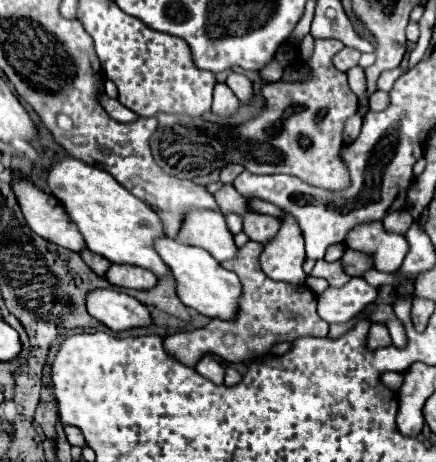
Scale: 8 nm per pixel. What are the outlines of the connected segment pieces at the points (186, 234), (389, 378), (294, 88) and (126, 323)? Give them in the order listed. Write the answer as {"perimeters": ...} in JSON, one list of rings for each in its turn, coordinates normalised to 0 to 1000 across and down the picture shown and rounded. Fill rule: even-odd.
{"perimeters":[[[[438,459],[411,502],[411,524],[470,537],[498,567],[544,558],[544,528],[507,459]]],[[[885,805],[874,814],[874,827],[899,846],[913,846],[924,829],[924,810],[908,805]]],[[[722,87],[718,126],[704,134],[718,147],[718,165],[700,177],[626,177],[612,182],[599,203],[612,212],[612,229],[599,238],[594,251],[571,260],[548,277],[498,273],[470,264],[466,255],[433,255],[433,251],[360,251],[360,281],[346,294],[346,329],[356,351],[392,381],[406,385],[447,385],[489,372],[493,364],[511,364],[534,351],[553,351],[562,368],[576,377],[663,377],[686,390],[700,390],[713,403],[782,416],[805,403],[805,381],[791,346],[782,342],[787,316],[787,277],[791,264],[819,247],[819,208],[805,199],[796,182],[796,160],[773,152],[764,139],[764,121],[791,95],[778,87]]],[[[222,628],[200,641],[200,675],[259,719],[333,710],[351,701],[346,671],[305,641],[268,628]]]]}

